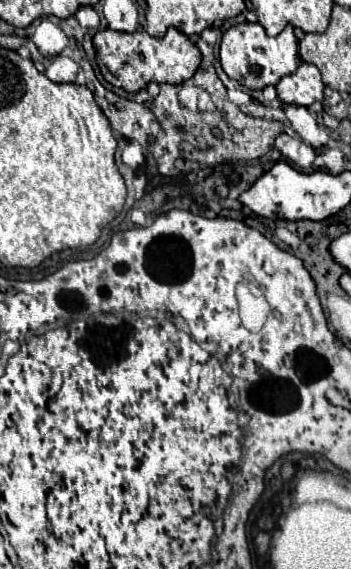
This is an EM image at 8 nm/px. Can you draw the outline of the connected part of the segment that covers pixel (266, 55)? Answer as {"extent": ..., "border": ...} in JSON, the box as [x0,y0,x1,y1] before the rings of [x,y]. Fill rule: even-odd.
{"extent":[220,22,300,90],"border":[[[250,22],[236,24],[236,26],[228,28],[222,36],[220,64],[222,64],[222,70],[228,74],[228,78],[236,80],[238,84],[242,84],[250,90],[262,90],[268,84],[276,86],[282,76],[292,74],[300,64],[298,40],[294,46],[294,28],[286,26],[278,36],[270,38],[270,36],[266,36],[266,32],[260,24],[250,24]],[[294,50],[296,50],[296,66],[294,66]]]}

